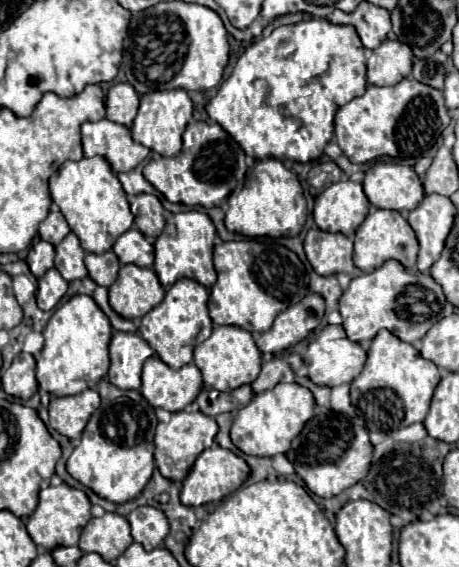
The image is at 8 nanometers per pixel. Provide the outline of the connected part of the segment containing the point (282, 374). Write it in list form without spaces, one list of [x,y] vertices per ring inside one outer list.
[[[282,358],[264,362],[258,380],[252,382],[252,388],[254,388],[254,392],[264,392],[264,390],[274,388],[278,382],[294,382],[294,372],[292,372],[290,364],[284,362]]]

